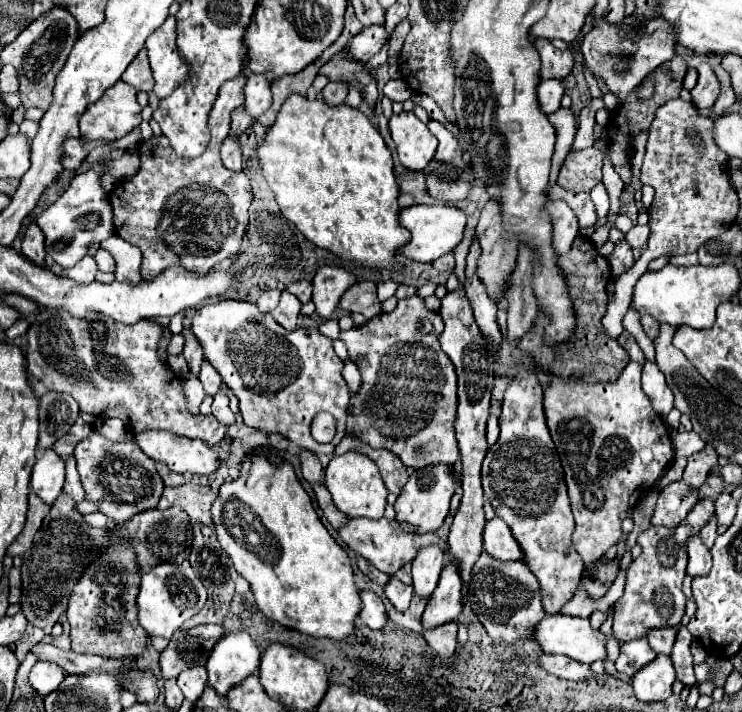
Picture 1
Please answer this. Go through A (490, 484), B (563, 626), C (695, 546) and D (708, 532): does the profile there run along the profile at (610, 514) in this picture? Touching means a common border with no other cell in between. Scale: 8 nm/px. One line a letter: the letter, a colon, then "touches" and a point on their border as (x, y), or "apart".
A: touches (563, 479)
B: apart
C: apart
D: apart

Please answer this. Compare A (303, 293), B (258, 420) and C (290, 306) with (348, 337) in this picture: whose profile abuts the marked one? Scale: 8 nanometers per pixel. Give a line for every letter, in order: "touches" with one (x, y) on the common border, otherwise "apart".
A: apart
B: touches (346, 415)
C: apart

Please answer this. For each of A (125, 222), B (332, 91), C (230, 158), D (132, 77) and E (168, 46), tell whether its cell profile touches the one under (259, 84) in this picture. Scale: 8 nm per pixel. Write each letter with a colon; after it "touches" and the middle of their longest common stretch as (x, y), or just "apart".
A: touches (243, 89)
B: apart
C: apart
D: apart
E: apart

